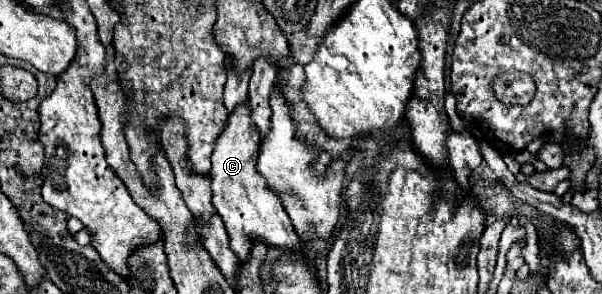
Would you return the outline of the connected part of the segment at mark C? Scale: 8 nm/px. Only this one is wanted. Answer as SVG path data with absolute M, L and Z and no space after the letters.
M249 104L237 106L225 122L221 136L217 138L215 150L211 154L211 190L213 190L213 206L223 218L223 224L229 234L231 250L239 258L247 258L251 240L249 238L263 238L269 246L277 246L281 250L293 250L299 244L297 232L281 206L279 198L269 192L265 180L257 174L255 162L259 154L261 134L253 120L249 118Z

